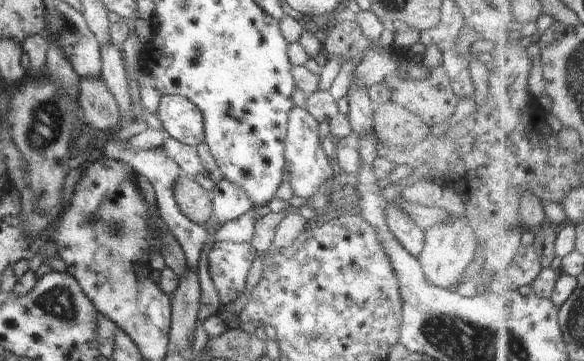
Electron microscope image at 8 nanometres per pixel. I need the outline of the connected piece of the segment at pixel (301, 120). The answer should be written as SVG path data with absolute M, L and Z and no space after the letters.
M294 106L288 116L285 158L289 174L291 174L291 188L295 196L309 200L311 196L317 194L325 180L334 176L333 163L328 159L329 154L329 143L322 124L317 122L304 108Z

